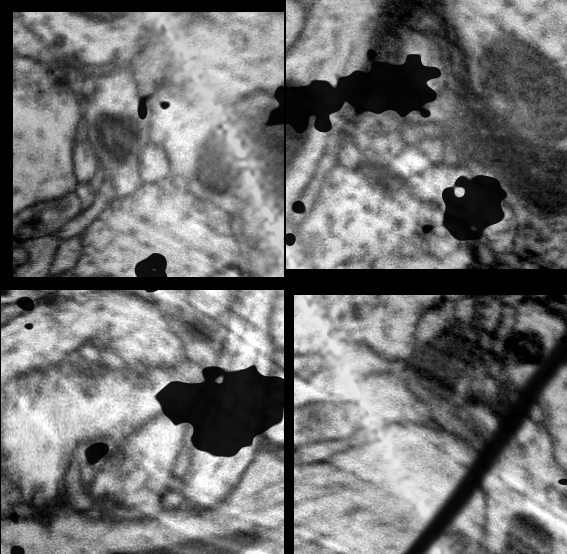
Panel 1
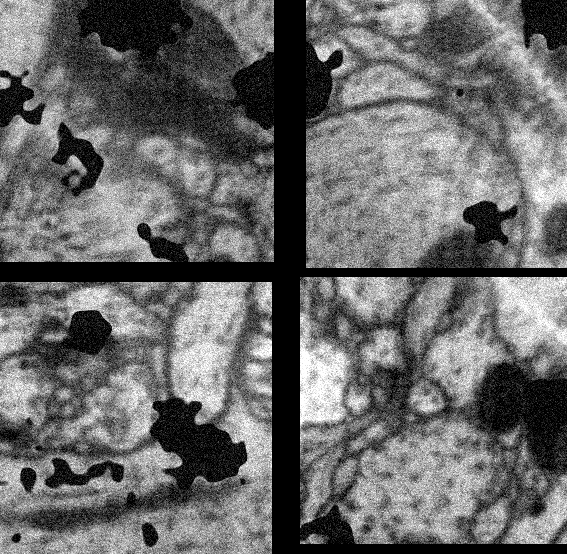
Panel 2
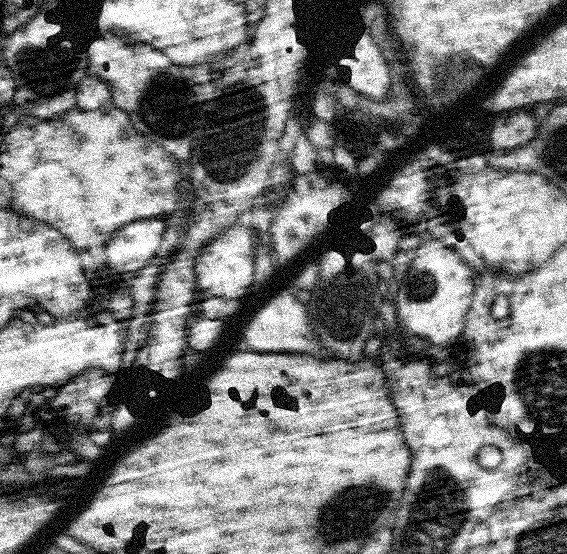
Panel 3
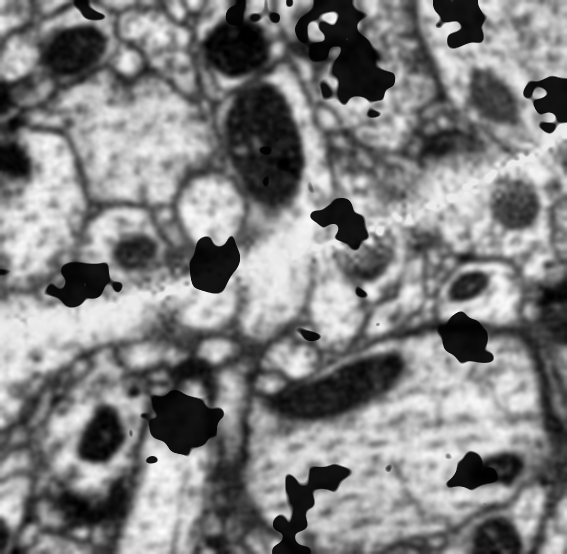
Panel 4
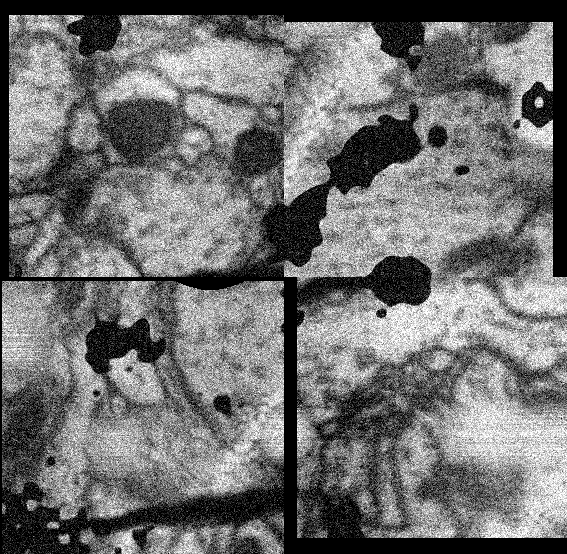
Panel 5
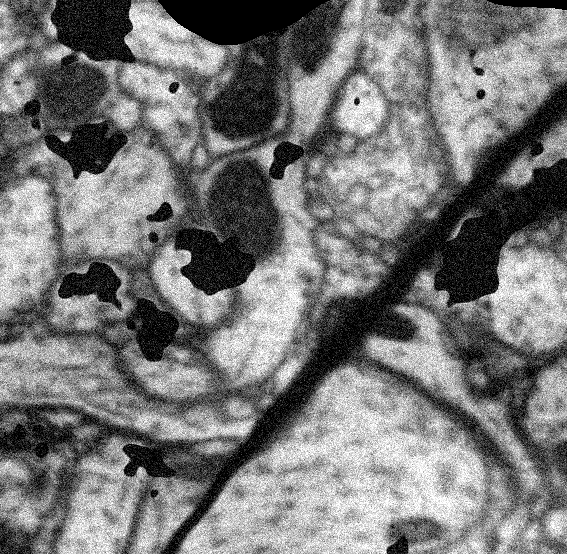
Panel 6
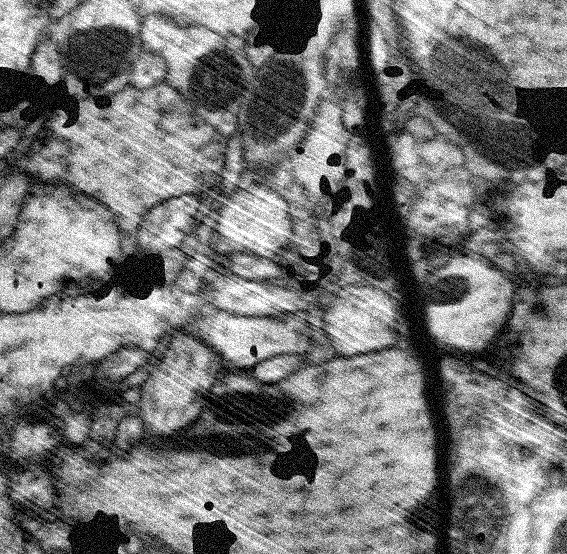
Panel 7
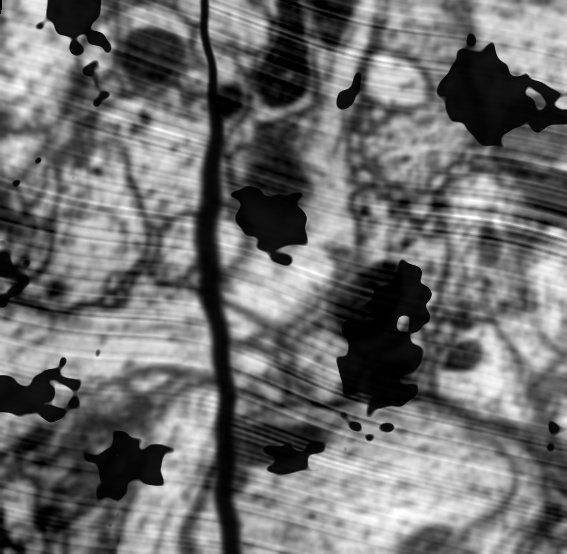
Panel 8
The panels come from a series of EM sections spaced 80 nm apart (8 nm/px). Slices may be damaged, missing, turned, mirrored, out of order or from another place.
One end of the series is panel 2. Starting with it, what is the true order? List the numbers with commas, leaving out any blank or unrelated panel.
2, 1, 3, 7, 5, 8, 6, 4

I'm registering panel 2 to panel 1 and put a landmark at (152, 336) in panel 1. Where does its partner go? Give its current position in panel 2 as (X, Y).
(110, 309)

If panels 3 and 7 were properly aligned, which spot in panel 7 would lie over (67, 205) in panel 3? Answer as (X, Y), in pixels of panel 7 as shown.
(113, 187)

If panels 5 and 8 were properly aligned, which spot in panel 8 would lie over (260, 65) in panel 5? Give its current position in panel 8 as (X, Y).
(243, 16)

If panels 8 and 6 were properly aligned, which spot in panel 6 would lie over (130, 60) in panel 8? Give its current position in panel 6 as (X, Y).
(48, 100)

